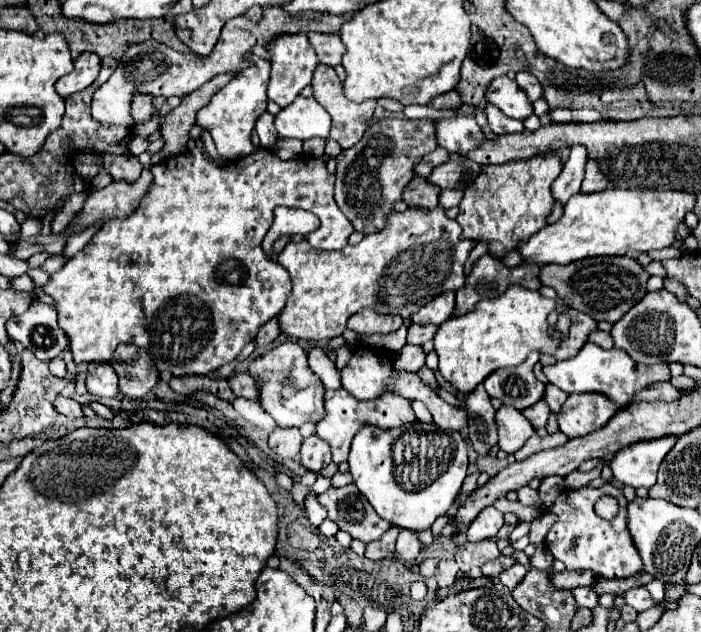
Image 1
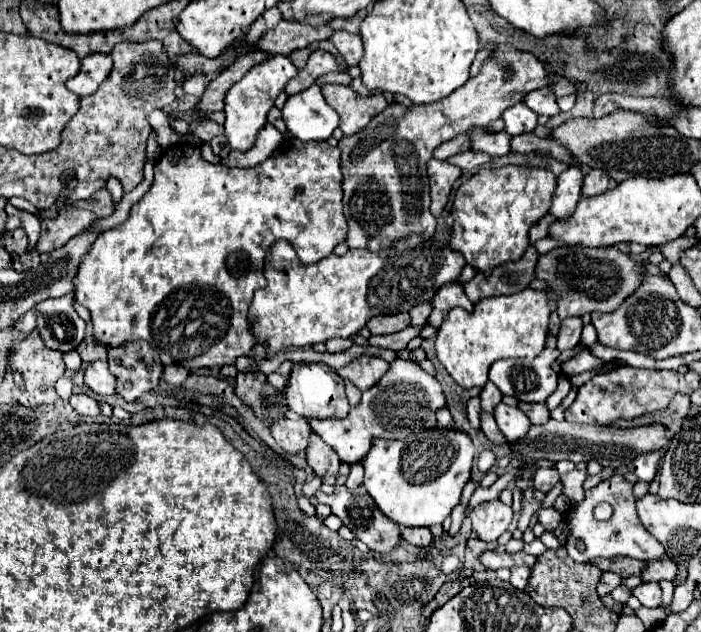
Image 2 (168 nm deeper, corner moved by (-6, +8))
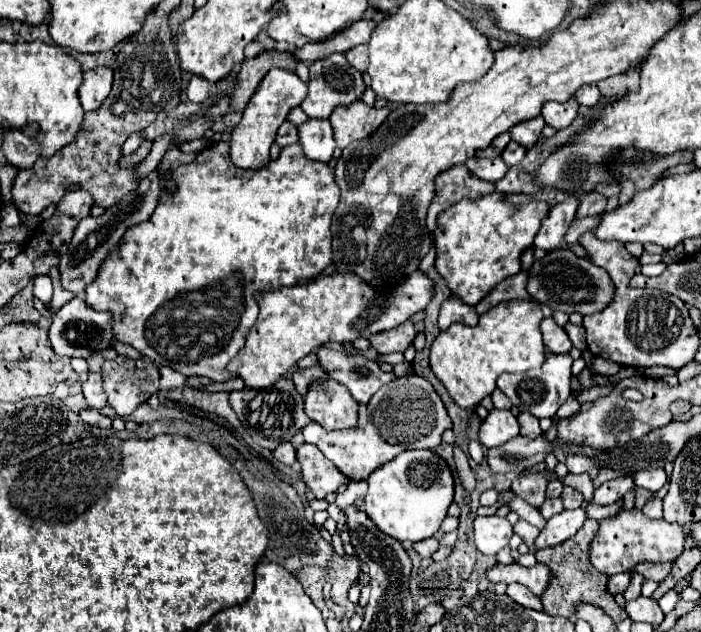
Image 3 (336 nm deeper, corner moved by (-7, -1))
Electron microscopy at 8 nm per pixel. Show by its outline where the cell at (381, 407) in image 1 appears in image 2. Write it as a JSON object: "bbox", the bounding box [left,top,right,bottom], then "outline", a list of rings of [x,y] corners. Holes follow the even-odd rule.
{"bbox":[309,358,445,464],"outline":[[[395,358],[387,374],[373,388],[363,392],[361,404],[353,406],[349,416],[345,418],[329,418],[329,420],[309,420],[311,430],[319,434],[341,458],[341,462],[353,464],[359,462],[371,446],[371,438],[387,438],[387,440],[405,440],[413,434],[429,430],[437,424],[435,412],[445,406],[445,394],[441,384],[429,376],[419,362]]]}

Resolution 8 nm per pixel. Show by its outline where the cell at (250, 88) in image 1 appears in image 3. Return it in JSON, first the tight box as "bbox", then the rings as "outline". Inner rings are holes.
{"bbox":[230,67,308,169],"outline":[[[272,67],[270,73],[262,79],[258,91],[244,109],[242,121],[234,127],[234,133],[230,137],[230,155],[234,165],[242,169],[262,169],[264,165],[268,165],[270,145],[276,139],[278,127],[286,121],[288,113],[294,107],[298,107],[300,101],[304,101],[306,95],[308,95],[308,87],[306,83],[302,83],[302,79],[296,73],[284,71],[280,67]]]}

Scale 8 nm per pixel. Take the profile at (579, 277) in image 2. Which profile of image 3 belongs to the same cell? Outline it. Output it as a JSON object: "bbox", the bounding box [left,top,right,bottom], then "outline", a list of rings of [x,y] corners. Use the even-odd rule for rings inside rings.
{"bbox":[526,249,614,315],"outline":[[[556,249],[550,251],[540,261],[534,261],[528,271],[528,285],[526,291],[540,303],[548,305],[552,311],[564,311],[564,313],[580,313],[590,315],[608,305],[614,297],[614,285],[608,277],[608,273],[602,267],[596,267],[594,263],[586,261],[584,257],[574,255],[570,249]]]}

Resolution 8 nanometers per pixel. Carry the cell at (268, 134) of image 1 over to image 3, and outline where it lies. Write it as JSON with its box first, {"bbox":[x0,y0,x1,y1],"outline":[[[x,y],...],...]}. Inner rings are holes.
{"bbox":[276,121,298,147],"outline":[[[284,121],[282,127],[278,129],[278,135],[276,135],[276,143],[280,147],[286,147],[286,145],[292,145],[292,143],[298,143],[298,127],[290,121]]]}

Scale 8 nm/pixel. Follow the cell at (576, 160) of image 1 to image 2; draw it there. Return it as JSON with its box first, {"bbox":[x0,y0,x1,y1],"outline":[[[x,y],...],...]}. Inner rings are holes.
{"bbox":[549,166,583,220],"outline":[[[569,166],[559,174],[557,188],[551,196],[553,204],[549,210],[557,220],[567,218],[575,210],[575,204],[581,198],[581,184],[583,184],[583,172],[579,166]]]}

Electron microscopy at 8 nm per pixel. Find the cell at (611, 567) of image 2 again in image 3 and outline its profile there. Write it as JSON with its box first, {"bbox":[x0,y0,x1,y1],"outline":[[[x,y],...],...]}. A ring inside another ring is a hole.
{"bbox":[634,563,672,581],"outline":[[[638,563],[634,571],[642,573],[646,579],[652,581],[664,581],[672,569],[672,563]]]}

